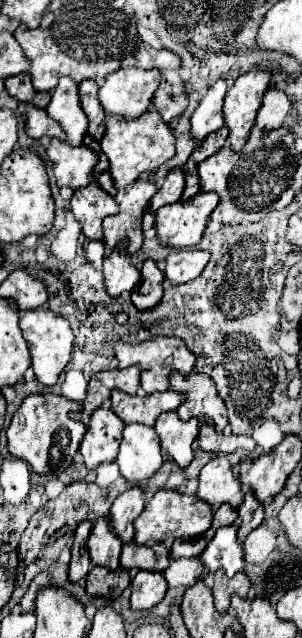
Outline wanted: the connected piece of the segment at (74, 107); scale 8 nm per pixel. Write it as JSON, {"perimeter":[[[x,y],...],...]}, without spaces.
{"perimeter":[[[62,78],[54,90],[50,90],[50,104],[46,106],[46,114],[56,120],[70,146],[80,146],[86,134],[86,114],[80,108],[78,100],[78,84],[70,78]]]}

